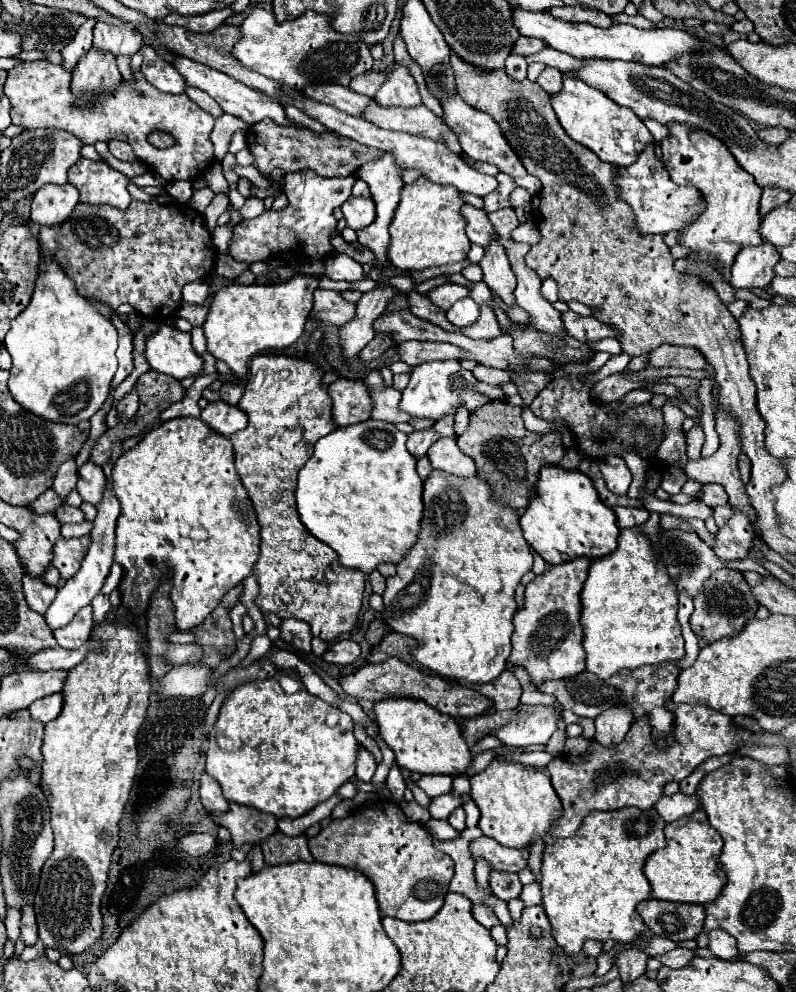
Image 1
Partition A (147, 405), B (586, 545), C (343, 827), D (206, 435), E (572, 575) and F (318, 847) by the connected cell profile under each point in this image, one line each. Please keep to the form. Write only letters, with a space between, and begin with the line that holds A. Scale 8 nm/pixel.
A
B
C F
D
E

